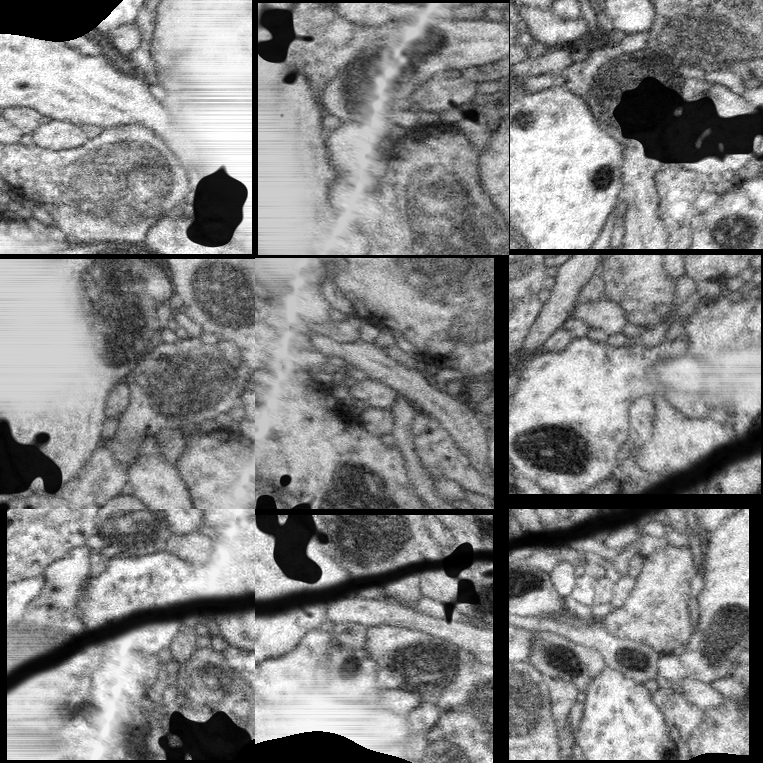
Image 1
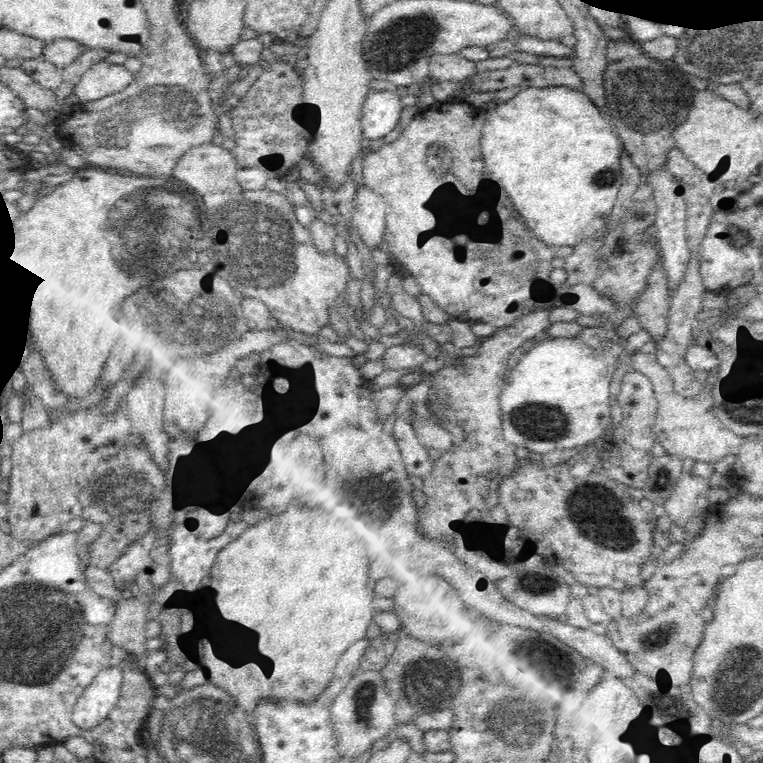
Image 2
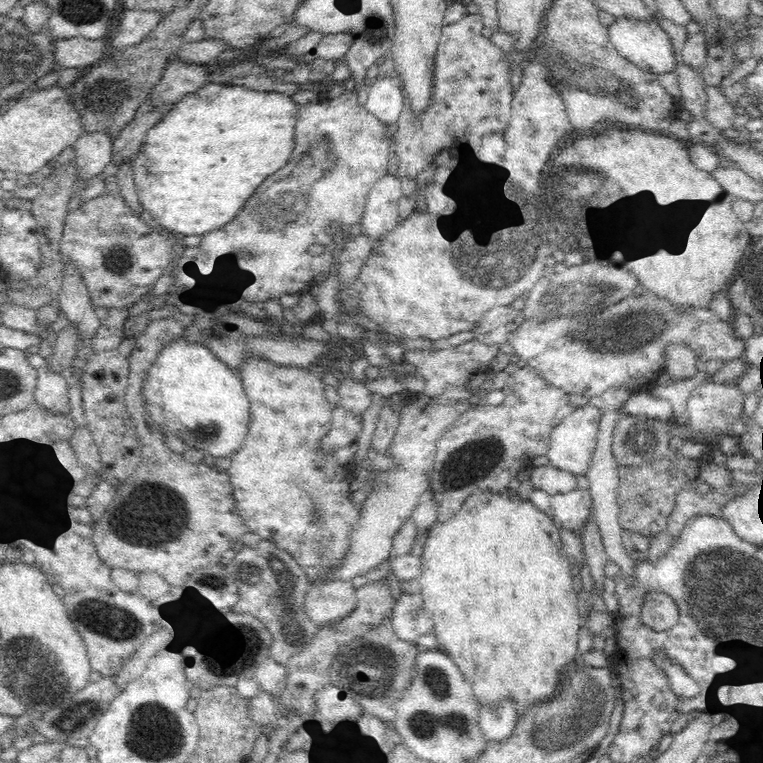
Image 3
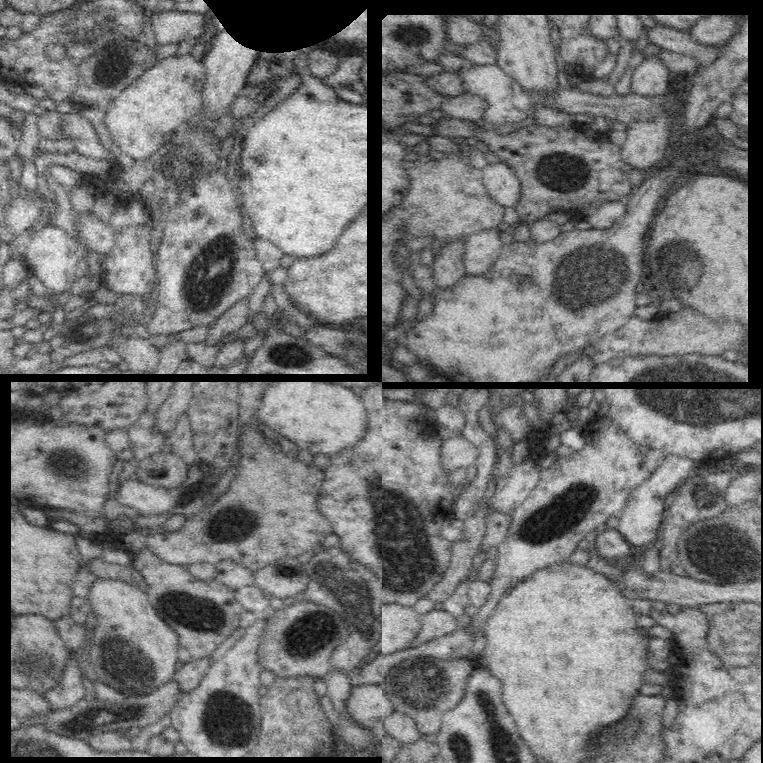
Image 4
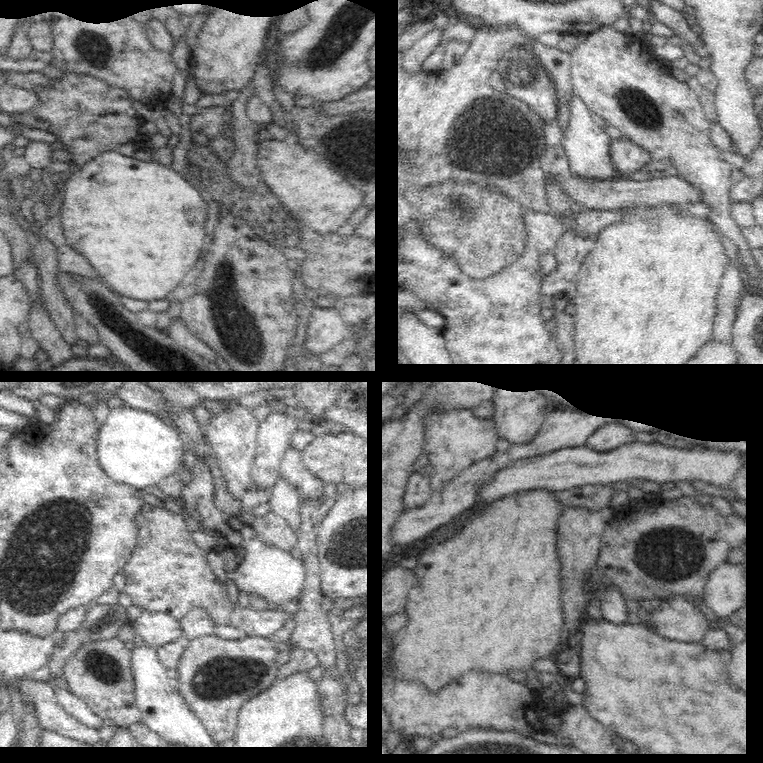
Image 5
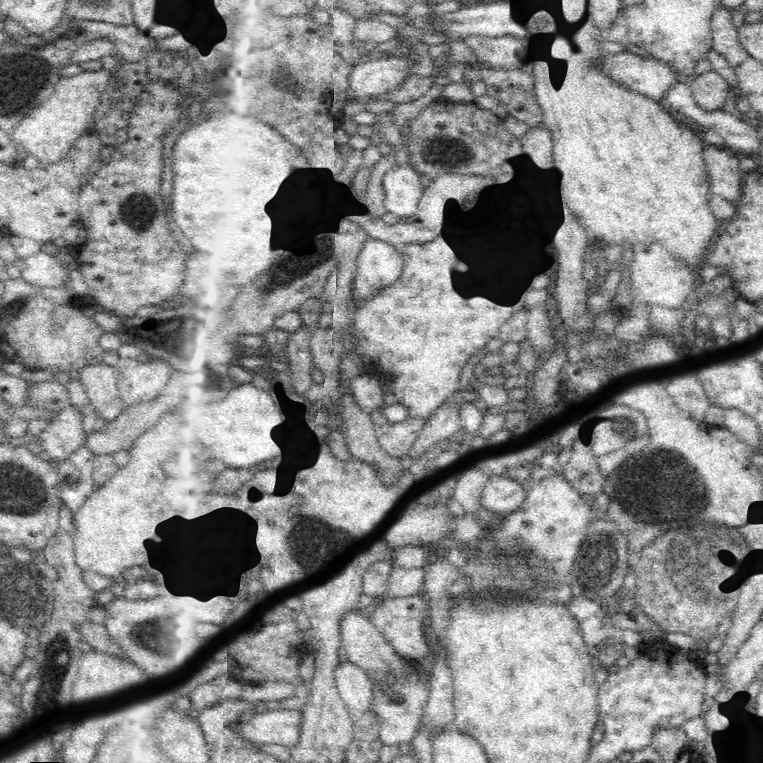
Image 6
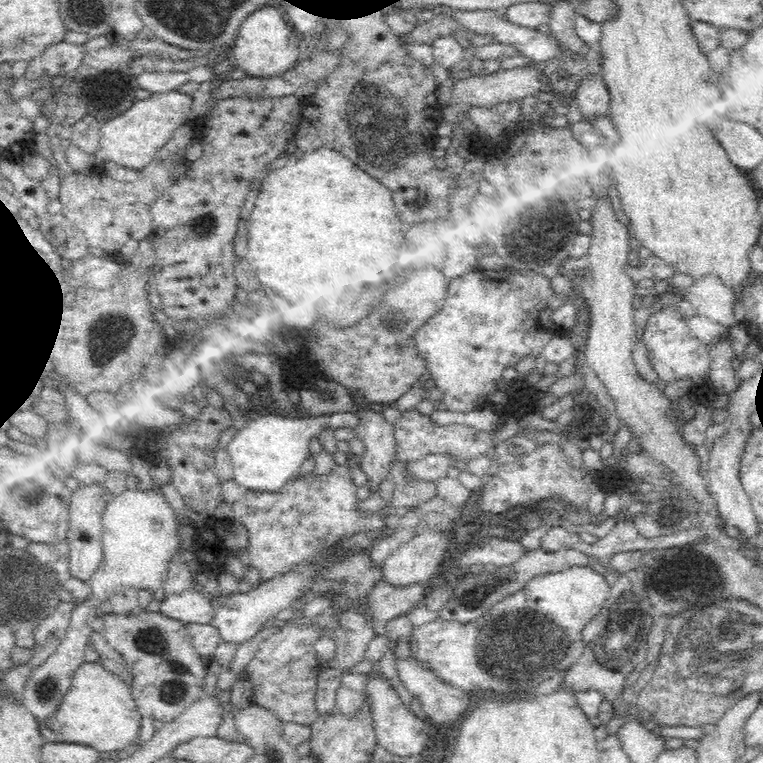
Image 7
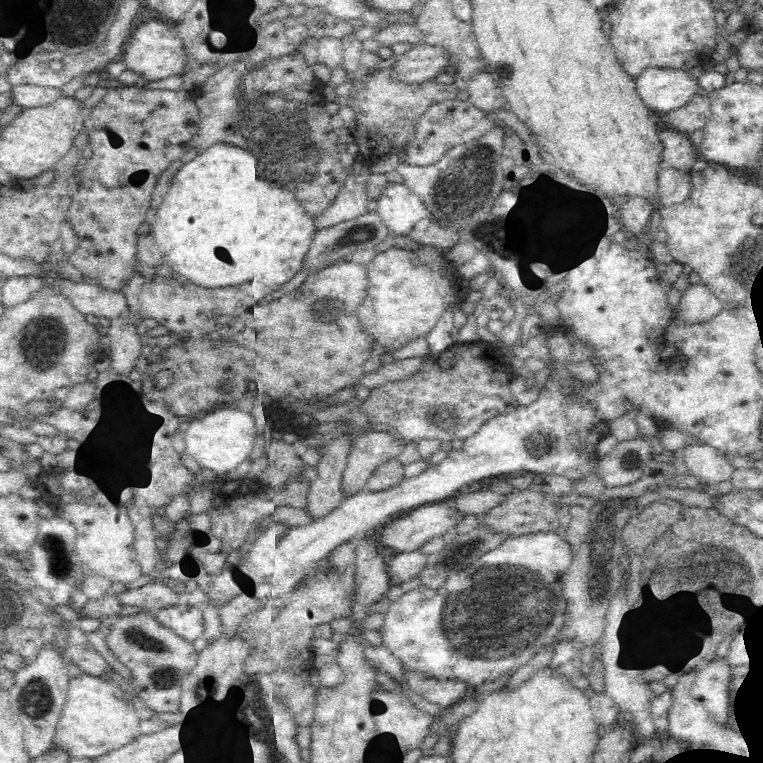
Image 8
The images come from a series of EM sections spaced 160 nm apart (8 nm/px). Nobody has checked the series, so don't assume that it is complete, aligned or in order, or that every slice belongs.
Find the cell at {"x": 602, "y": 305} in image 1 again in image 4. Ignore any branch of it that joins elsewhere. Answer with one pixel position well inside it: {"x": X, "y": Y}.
{"x": 446, "y": 204}

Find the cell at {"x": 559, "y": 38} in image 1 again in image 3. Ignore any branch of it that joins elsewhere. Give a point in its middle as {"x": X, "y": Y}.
{"x": 252, "y": 3}

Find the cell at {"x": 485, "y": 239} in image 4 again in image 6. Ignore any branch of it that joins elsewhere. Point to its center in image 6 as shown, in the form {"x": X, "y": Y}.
{"x": 379, "y": 265}

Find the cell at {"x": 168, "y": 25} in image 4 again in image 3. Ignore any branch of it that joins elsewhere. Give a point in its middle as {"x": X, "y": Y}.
{"x": 79, "y": 53}

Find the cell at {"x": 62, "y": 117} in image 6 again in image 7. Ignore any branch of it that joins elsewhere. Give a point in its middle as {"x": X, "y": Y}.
{"x": 130, "y": 140}

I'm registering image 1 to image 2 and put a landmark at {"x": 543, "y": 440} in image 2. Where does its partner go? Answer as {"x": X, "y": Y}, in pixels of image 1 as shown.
{"x": 559, "y": 470}

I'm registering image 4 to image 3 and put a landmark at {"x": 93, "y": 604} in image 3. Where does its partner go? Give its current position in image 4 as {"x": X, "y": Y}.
{"x": 178, "y": 601}

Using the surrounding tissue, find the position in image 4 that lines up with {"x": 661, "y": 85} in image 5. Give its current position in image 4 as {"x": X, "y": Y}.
{"x": 563, "y": 470}

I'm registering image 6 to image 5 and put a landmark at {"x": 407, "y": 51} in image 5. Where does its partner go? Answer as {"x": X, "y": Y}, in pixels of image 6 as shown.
{"x": 740, "y": 397}

